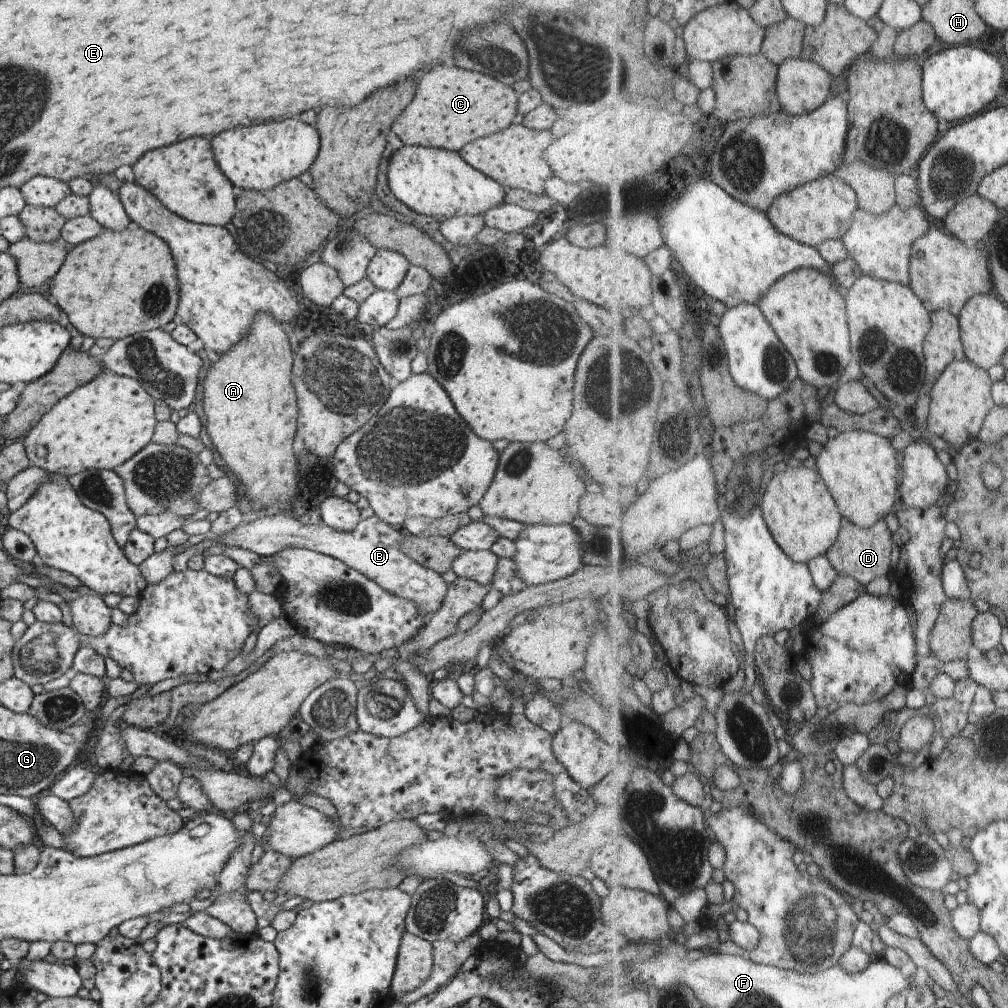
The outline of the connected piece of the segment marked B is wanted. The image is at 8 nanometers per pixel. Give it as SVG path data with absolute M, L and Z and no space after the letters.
M281 512L272 516L262 516L250 523L242 522L236 530L222 536L213 536L213 540L221 546L250 550L259 557L274 556L286 547L296 547L308 548L338 558L346 566L356 569L382 586L384 590L412 602L422 616L430 618L443 607L449 584L445 582L443 574L414 562L402 552L404 535L403 529L388 525L376 515L361 519L354 530L340 532L322 521L318 524L304 524L293 517L288 518Z

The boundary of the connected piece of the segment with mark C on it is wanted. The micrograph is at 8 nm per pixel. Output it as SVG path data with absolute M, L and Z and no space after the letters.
M436 66L422 78L414 100L392 124L391 131L405 145L459 152L465 144L512 125L517 114L518 96L512 86L502 84L488 74L460 70L456 66Z

